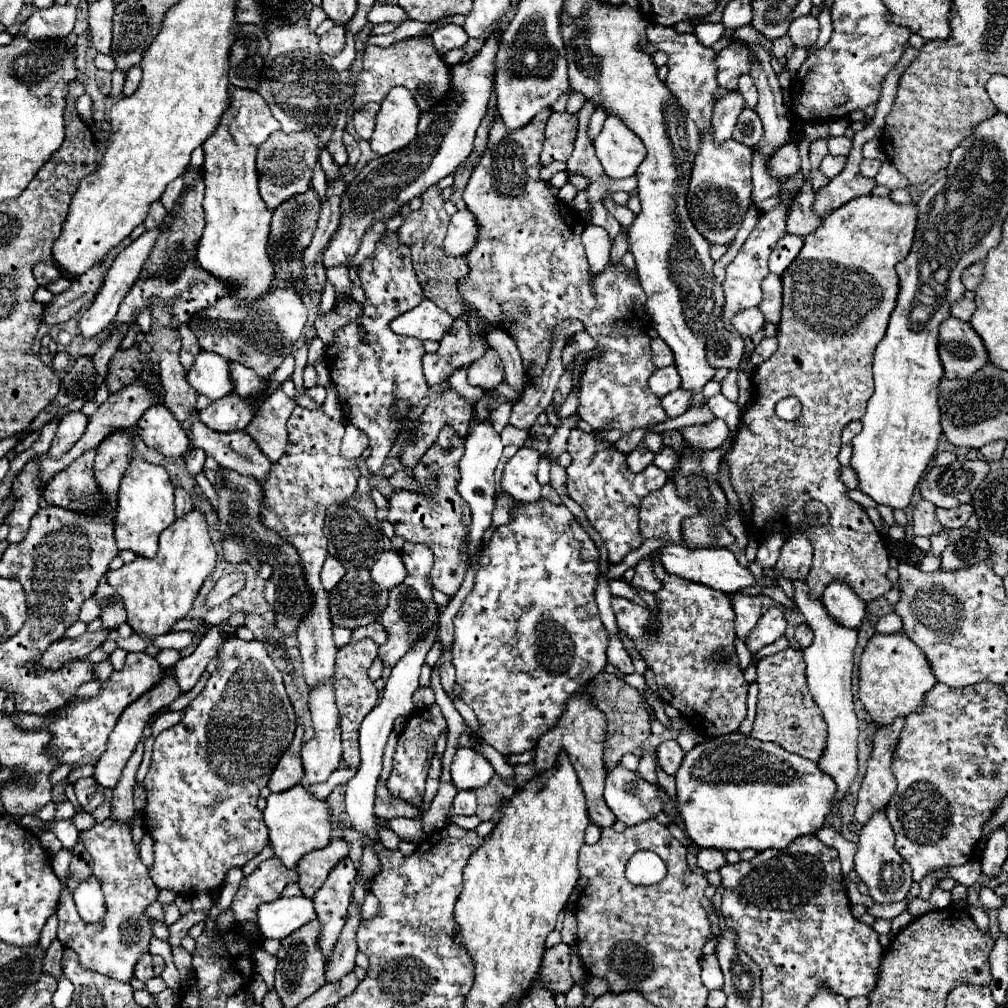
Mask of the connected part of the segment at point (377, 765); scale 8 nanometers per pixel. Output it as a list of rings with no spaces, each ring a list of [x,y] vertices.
[[[435,624],[429,630],[429,636],[425,636],[423,642],[413,646],[413,652],[407,652],[407,656],[403,656],[395,666],[393,672],[387,680],[387,686],[383,690],[383,698],[381,702],[365,716],[361,730],[359,730],[359,744],[361,744],[361,764],[357,774],[347,782],[345,788],[345,806],[347,806],[347,816],[351,820],[351,828],[363,834],[363,854],[361,854],[361,868],[357,870],[357,878],[361,882],[361,886],[365,888],[365,892],[371,892],[371,884],[375,880],[375,876],[381,870],[381,862],[379,862],[379,854],[375,852],[375,844],[379,844],[379,818],[375,814],[375,786],[377,786],[377,778],[381,774],[381,762],[383,762],[383,750],[385,750],[385,742],[389,738],[389,734],[393,732],[393,722],[397,716],[409,716],[411,710],[415,708],[411,702],[413,692],[419,686],[419,674],[421,674],[421,666],[425,662],[425,656],[437,636],[439,626]]]

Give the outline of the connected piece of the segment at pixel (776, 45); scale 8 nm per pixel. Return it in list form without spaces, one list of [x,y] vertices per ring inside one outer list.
[[[785,34],[785,36],[777,38],[777,40],[773,40],[773,54],[775,54],[775,56],[785,56],[785,52],[787,52],[791,46],[793,46],[793,42],[791,42],[791,38]]]

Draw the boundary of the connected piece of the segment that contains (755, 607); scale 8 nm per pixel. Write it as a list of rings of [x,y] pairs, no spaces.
[[[731,594],[733,608],[735,608],[735,632],[741,640],[749,636],[757,620],[761,618],[761,600],[757,596],[741,596],[741,594]]]

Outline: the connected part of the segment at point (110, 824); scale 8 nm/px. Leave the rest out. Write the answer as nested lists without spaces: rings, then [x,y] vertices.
[[[107,818],[103,822],[97,822],[93,828],[79,832],[79,840],[93,854],[95,876],[105,892],[107,916],[105,916],[105,924],[85,924],[77,914],[72,892],[65,888],[61,892],[61,900],[57,908],[57,916],[59,916],[57,938],[65,948],[77,952],[85,968],[121,982],[129,982],[129,978],[133,976],[133,964],[137,962],[137,956],[149,950],[149,940],[153,932],[151,932],[151,920],[143,912],[157,898],[159,890],[153,884],[149,870],[145,868],[133,846],[129,826]]]

